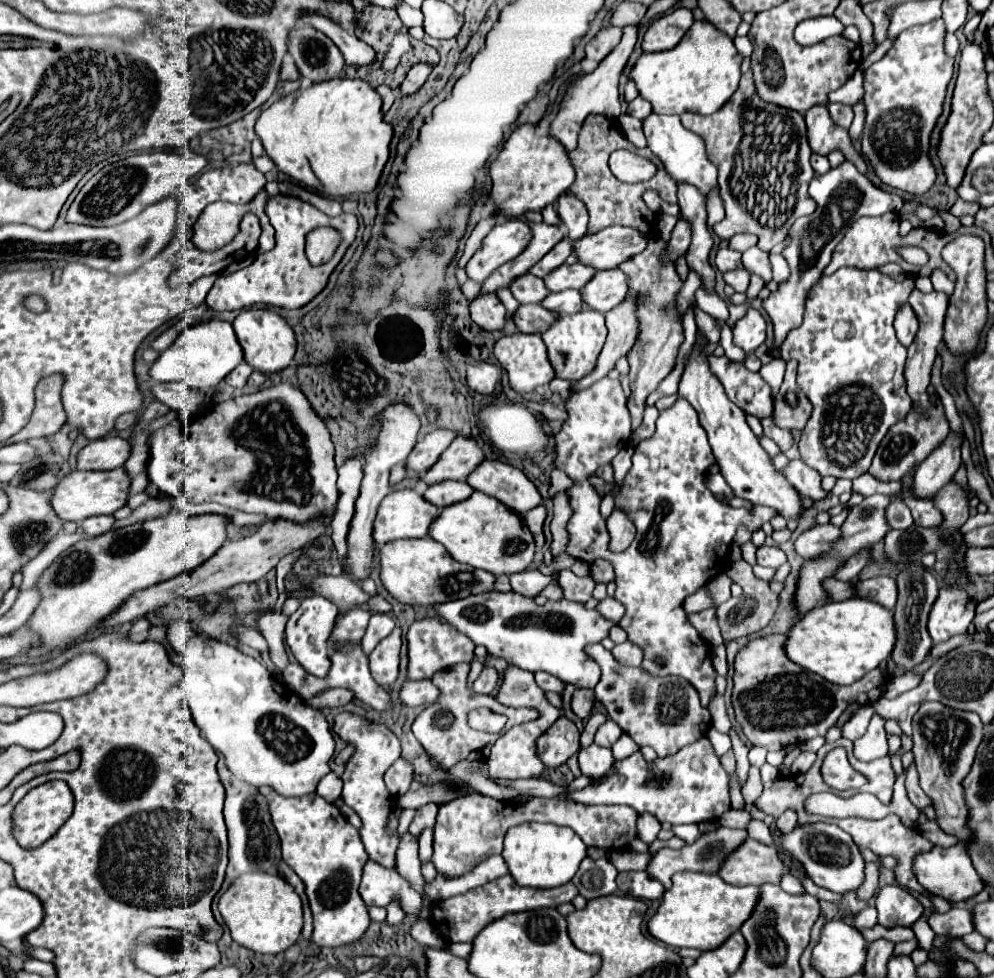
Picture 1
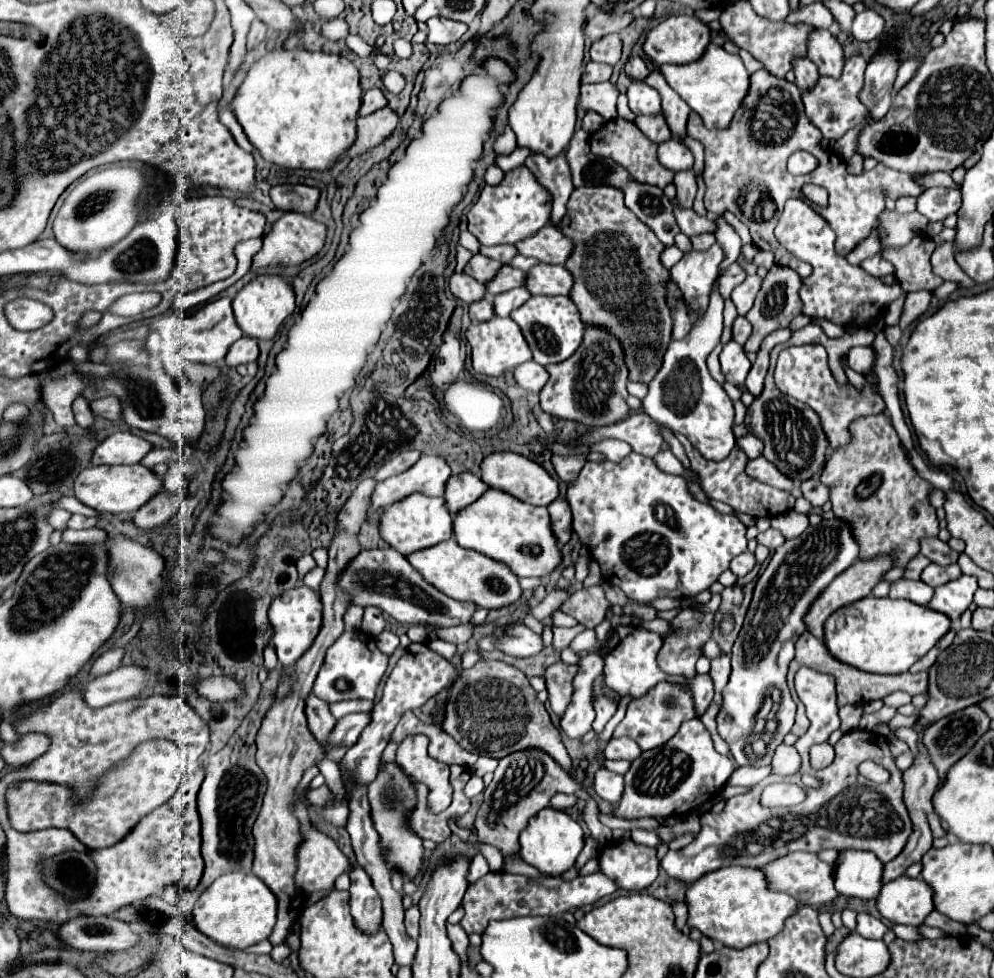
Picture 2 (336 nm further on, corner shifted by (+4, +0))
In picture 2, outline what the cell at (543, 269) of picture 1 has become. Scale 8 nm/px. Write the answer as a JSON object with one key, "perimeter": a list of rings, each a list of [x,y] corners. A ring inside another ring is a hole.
{"perimeter":[[[493,245],[493,247],[479,247],[479,253],[483,253],[485,257],[491,257],[495,261],[501,261],[501,263],[507,263],[511,261],[511,257],[515,257],[515,249],[513,245]]]}

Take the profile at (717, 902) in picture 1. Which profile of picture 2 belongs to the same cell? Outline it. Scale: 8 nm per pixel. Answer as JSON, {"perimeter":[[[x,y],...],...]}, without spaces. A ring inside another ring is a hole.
{"perimeter":[[[723,867],[697,879],[687,891],[689,927],[697,927],[703,935],[719,941],[725,947],[743,949],[753,943],[775,937],[785,919],[797,913],[797,901],[781,891],[771,891],[761,869],[753,867]]]}

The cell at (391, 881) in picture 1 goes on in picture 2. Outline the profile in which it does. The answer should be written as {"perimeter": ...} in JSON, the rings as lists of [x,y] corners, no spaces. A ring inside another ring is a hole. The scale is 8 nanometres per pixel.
{"perimeter":[[[297,801],[291,805],[293,815],[299,821],[299,833],[303,837],[303,841],[297,847],[297,873],[295,873],[295,881],[297,887],[301,889],[303,885],[303,893],[311,893],[315,889],[333,889],[335,879],[341,873],[349,873],[351,871],[351,861],[339,851],[339,847],[335,845],[333,839],[329,839],[327,835],[319,833],[311,823],[309,823],[309,813],[307,813],[307,805],[303,801]]]}

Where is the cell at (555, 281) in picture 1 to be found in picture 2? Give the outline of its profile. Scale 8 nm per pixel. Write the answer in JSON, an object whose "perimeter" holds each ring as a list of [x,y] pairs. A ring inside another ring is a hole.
{"perimeter":[[[503,265],[495,273],[495,277],[485,283],[485,293],[487,293],[487,297],[491,297],[491,295],[499,295],[503,291],[509,291],[513,287],[523,287],[523,277],[525,277],[523,271],[511,269],[509,265]]]}

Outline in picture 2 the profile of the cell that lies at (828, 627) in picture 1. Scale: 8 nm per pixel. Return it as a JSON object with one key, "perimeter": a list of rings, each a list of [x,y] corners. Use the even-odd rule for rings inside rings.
{"perimeter":[[[873,595],[837,609],[825,625],[825,643],[833,657],[869,673],[905,673],[927,655],[951,629],[945,613],[911,603],[909,599],[877,599]]]}

